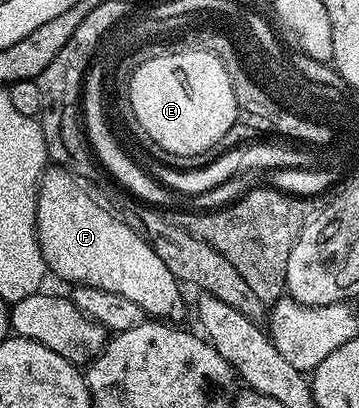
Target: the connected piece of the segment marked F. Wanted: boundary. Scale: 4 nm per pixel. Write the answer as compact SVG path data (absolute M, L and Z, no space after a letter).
M51 168L39 180L39 199L37 200L37 216L35 231L39 237L41 256L45 260L48 271L52 275L64 278L70 284L105 288L105 292L117 292L117 296L125 296L125 300L133 300L143 310L144 315L155 320L179 320L183 314L183 298L179 295L181 283L176 279L164 260L157 256L148 239L135 230L114 219L105 209L99 208L86 195L82 185L74 175L63 168Z

